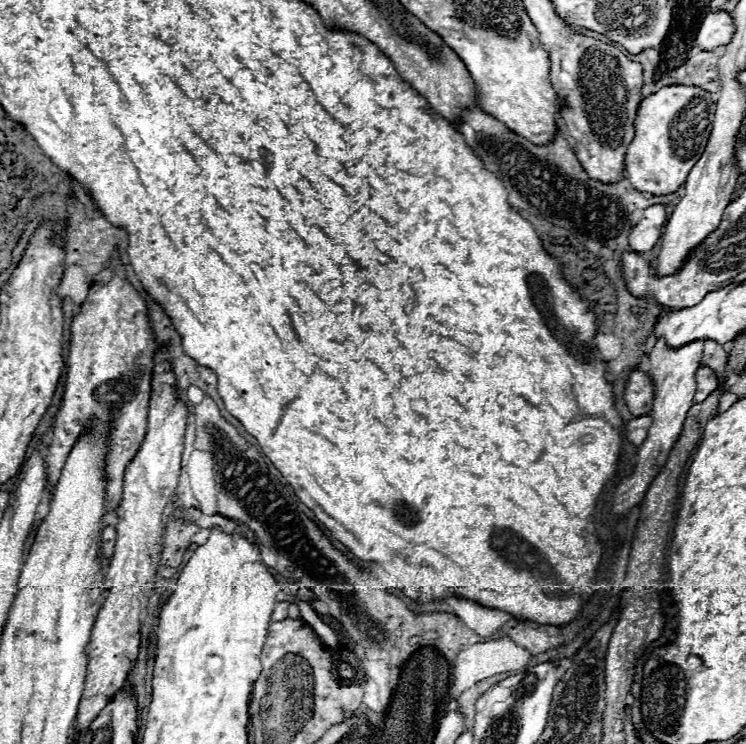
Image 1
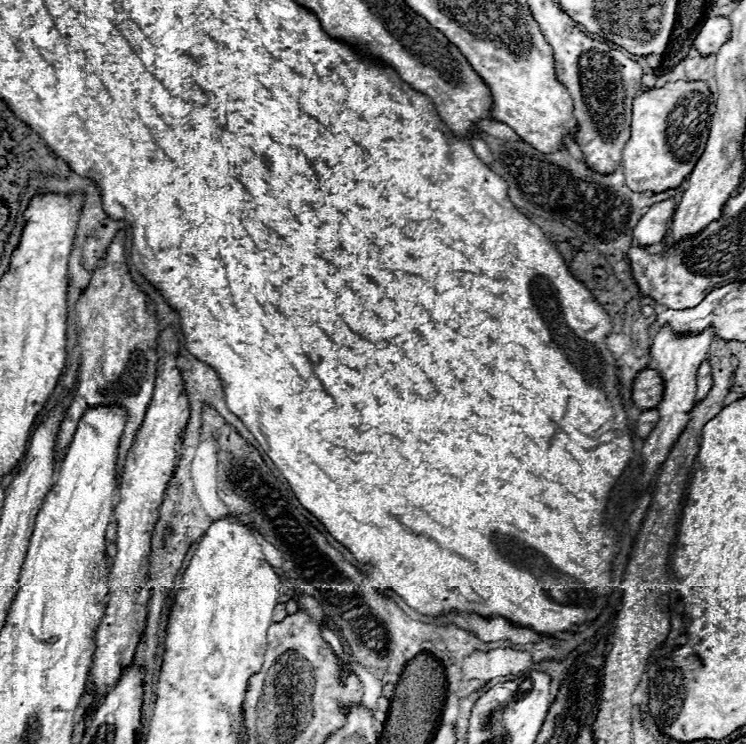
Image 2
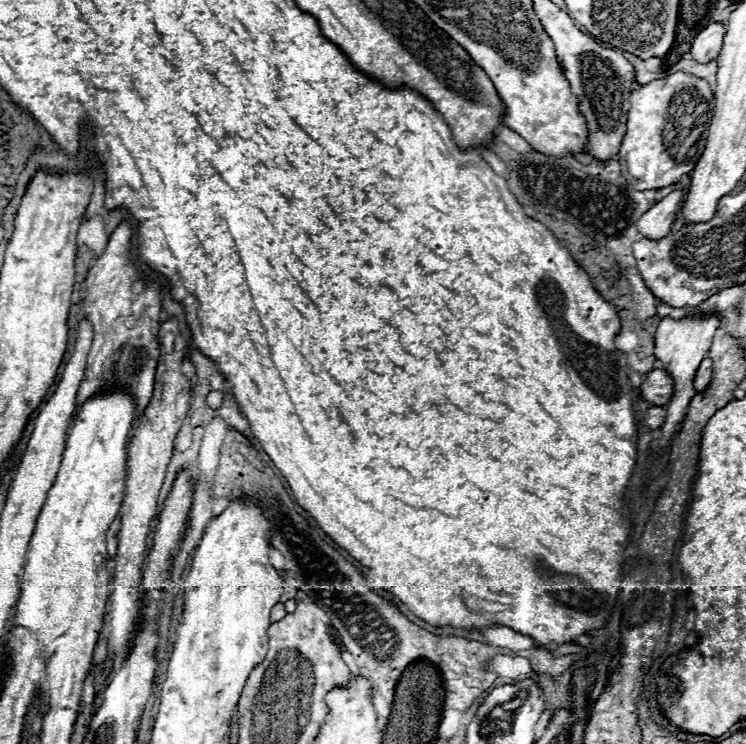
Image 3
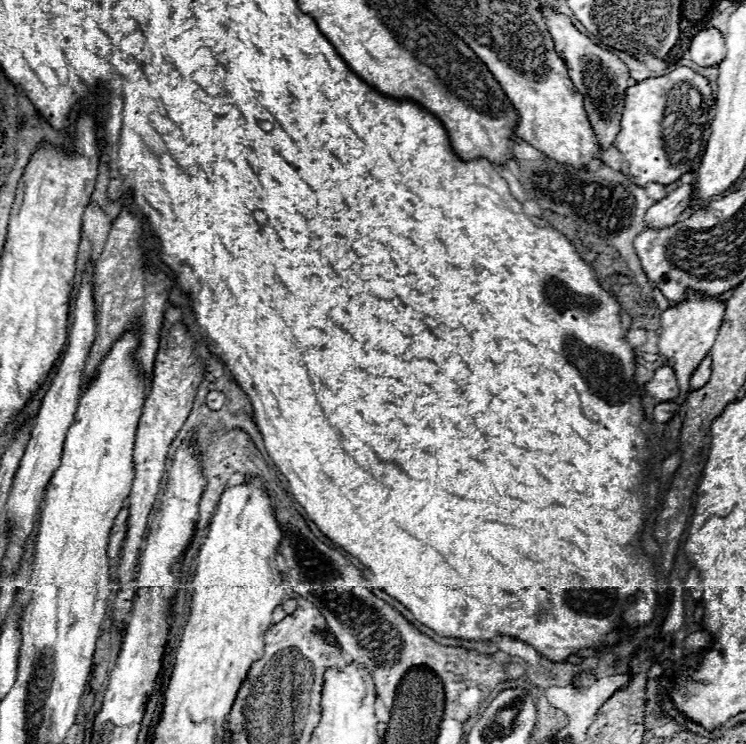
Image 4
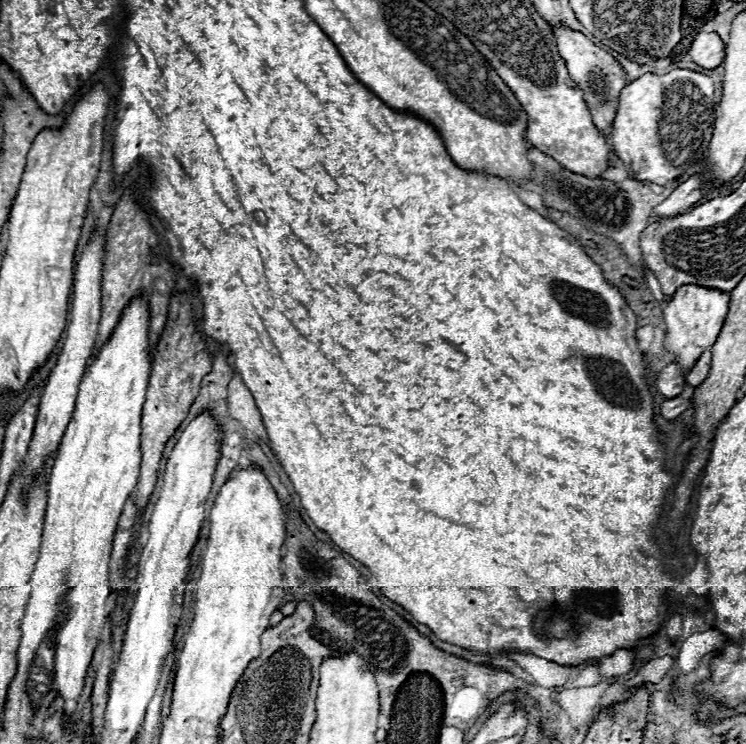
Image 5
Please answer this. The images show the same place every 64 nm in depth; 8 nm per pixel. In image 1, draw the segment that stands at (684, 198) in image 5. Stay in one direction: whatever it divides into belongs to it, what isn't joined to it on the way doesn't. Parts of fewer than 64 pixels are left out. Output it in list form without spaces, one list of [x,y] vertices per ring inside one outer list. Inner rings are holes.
[[[658,204],[658,206],[646,208],[640,222],[628,234],[628,250],[638,254],[652,250],[662,236],[664,224],[666,224],[666,206]]]

